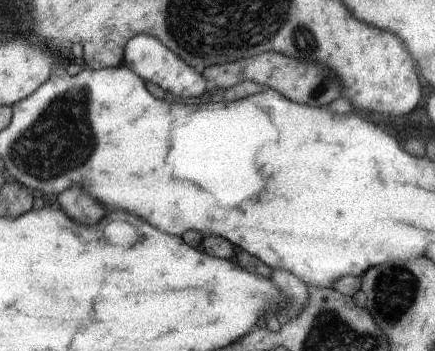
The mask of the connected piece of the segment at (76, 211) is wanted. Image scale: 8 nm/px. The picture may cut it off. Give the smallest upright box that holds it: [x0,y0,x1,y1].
[57,185,108,225]

